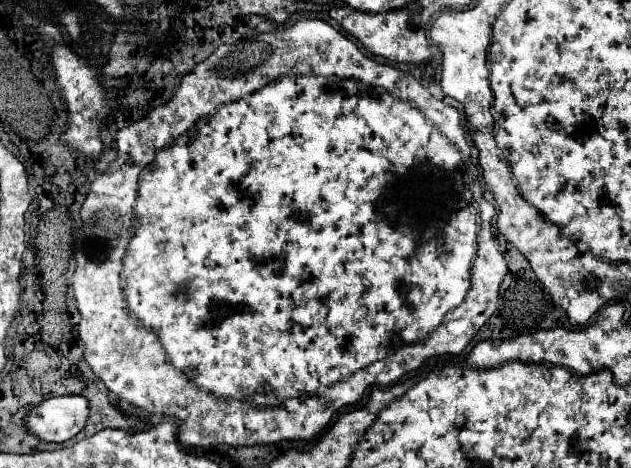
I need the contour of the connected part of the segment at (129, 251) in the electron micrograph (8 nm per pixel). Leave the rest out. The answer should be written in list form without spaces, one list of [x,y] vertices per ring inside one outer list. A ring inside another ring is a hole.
[[[298,19],[278,33],[260,33],[252,41],[242,41],[238,45],[222,45],[206,61],[198,63],[188,75],[182,77],[174,95],[164,105],[154,107],[144,119],[120,129],[116,135],[116,149],[118,149],[118,155],[108,167],[112,171],[102,173],[92,181],[86,201],[80,209],[80,217],[84,221],[84,237],[74,245],[76,271],[72,275],[74,299],[76,299],[78,311],[82,315],[80,325],[78,325],[78,333],[86,345],[84,359],[86,359],[88,367],[104,381],[104,385],[112,393],[116,393],[118,399],[124,399],[124,401],[132,403],[134,407],[148,411],[150,415],[176,417],[178,429],[180,429],[180,433],[178,433],[180,443],[184,447],[210,447],[210,445],[222,445],[222,443],[234,445],[234,447],[242,447],[242,445],[248,447],[248,445],[272,445],[278,441],[312,441],[330,424],[332,415],[340,409],[340,405],[344,407],[344,405],[352,405],[352,403],[360,401],[368,387],[372,387],[372,385],[386,387],[386,385],[398,381],[404,373],[418,369],[428,357],[446,355],[446,353],[460,355],[462,349],[476,335],[476,331],[496,311],[500,283],[508,273],[508,263],[492,237],[490,225],[492,225],[492,217],[494,217],[494,207],[490,203],[488,203],[488,209],[484,209],[484,213],[482,213],[482,229],[478,233],[478,225],[480,225],[478,203],[472,197],[472,183],[478,177],[478,169],[470,163],[470,159],[462,157],[462,153],[470,155],[470,145],[466,141],[466,133],[464,133],[462,117],[460,117],[458,109],[448,107],[438,99],[432,99],[432,95],[414,77],[404,75],[402,71],[398,71],[390,65],[382,65],[382,63],[372,61],[350,39],[346,39],[340,31],[336,31],[332,25],[328,25],[320,19]],[[322,387],[329,388],[326,393],[314,395]]]

